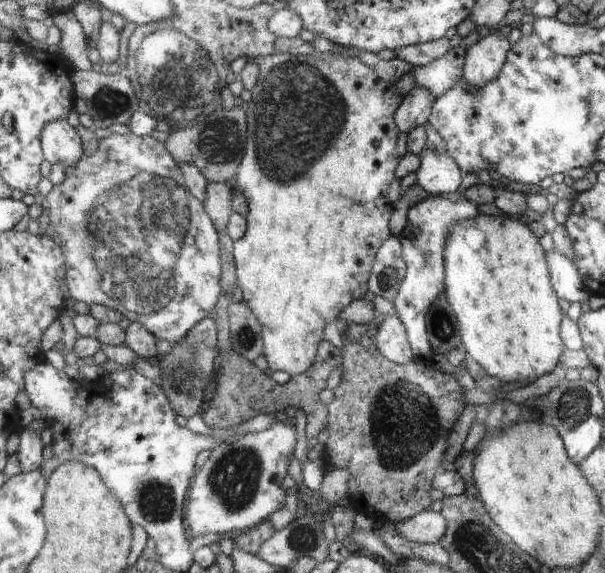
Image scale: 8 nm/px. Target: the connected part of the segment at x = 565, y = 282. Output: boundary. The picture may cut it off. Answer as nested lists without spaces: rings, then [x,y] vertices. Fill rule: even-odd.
[[[552,248],[547,253],[547,261],[551,270],[552,283],[556,291],[559,292],[560,299],[565,299],[567,304],[588,299],[583,277],[580,275],[579,269],[568,257]]]

